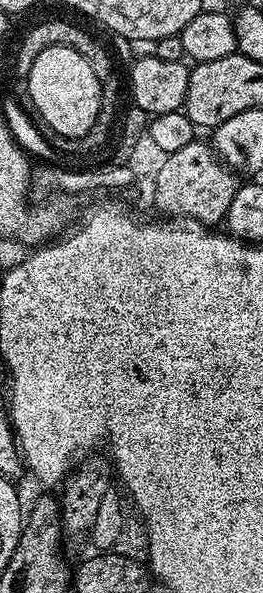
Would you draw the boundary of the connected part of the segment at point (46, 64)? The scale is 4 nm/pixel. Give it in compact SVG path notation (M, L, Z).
M53 45L47 51L39 51L31 71L27 75L29 81L29 98L32 105L38 108L40 120L46 121L49 127L57 129L58 138L84 138L88 132L95 127L99 115L99 99L97 99L97 88L99 82L95 71L87 63L87 59L66 45Z

